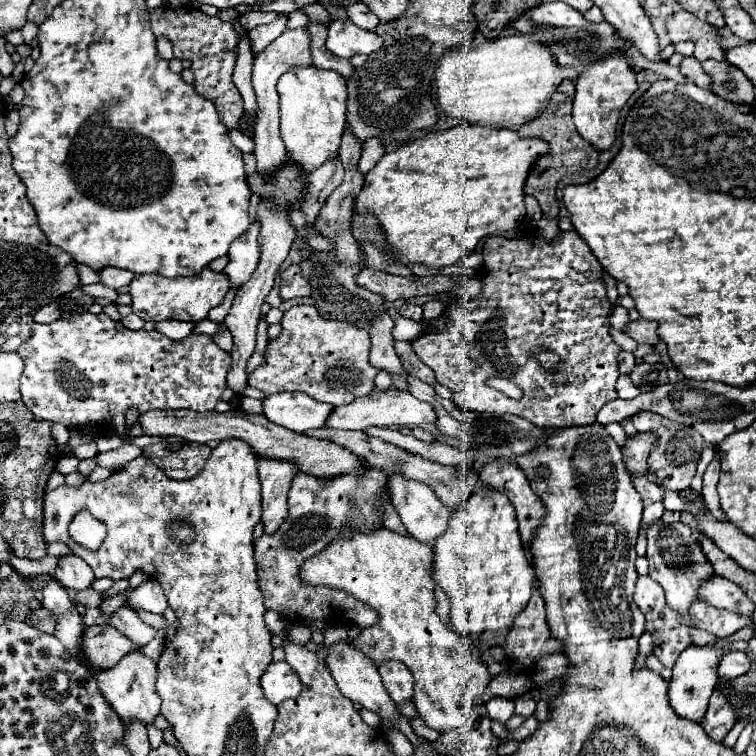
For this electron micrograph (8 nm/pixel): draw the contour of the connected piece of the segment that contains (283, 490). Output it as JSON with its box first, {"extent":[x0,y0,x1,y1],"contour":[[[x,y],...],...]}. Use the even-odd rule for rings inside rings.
{"extent":[258,457,298,533],"contour":[[[258,457],[258,467],[260,467],[260,481],[262,481],[264,531],[274,533],[288,515],[286,497],[292,479],[298,473],[298,467],[292,461],[282,461],[272,457]]]}

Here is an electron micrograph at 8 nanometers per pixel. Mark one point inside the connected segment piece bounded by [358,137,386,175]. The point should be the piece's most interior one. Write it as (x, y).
(373, 148)

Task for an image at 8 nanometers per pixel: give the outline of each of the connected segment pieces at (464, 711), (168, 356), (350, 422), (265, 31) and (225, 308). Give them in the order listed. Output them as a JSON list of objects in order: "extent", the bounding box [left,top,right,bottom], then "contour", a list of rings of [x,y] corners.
[{"extent":[300,527,490,733],"contour":[[[374,527],[370,533],[364,533],[360,529],[346,529],[344,535],[332,539],[332,543],[328,543],[324,551],[316,553],[314,559],[304,561],[304,565],[300,567],[300,579],[308,585],[324,585],[346,591],[348,595],[354,595],[354,599],[358,599],[360,603],[378,611],[378,623],[360,629],[358,637],[352,639],[350,645],[368,655],[368,659],[372,659],[374,665],[380,665],[384,661],[404,663],[412,671],[416,681],[414,705],[418,717],[430,729],[444,733],[464,725],[470,709],[474,707],[474,699],[486,691],[490,683],[490,673],[484,659],[480,657],[480,651],[472,653],[468,641],[456,635],[450,627],[446,627],[436,615],[434,583],[430,579],[430,571],[432,571],[432,549],[426,543],[414,539],[412,535],[400,535],[386,527]]]},{"extent":[18,311,232,427],"contour":[[[90,311],[80,317],[58,319],[52,325],[34,323],[32,337],[18,347],[18,355],[24,361],[24,373],[20,377],[22,401],[36,417],[64,423],[66,427],[76,423],[108,423],[116,413],[124,413],[130,407],[138,407],[140,413],[150,409],[214,409],[226,389],[226,375],[232,365],[230,355],[222,351],[210,335],[192,333],[186,339],[172,341],[160,331],[130,331],[106,313],[94,315]]]},{"extent":[326,389,436,429],"contour":[[[388,389],[388,391],[372,391],[366,397],[354,399],[350,405],[336,407],[332,415],[326,421],[326,427],[330,429],[368,429],[368,427],[418,427],[418,425],[430,425],[436,421],[436,413],[430,403],[424,403],[416,399],[410,393],[398,391],[398,389]]]},{"extent":[248,17,286,55],"contour":[[[286,17],[274,21],[270,25],[258,25],[252,31],[248,31],[250,45],[252,45],[252,55],[258,55],[268,43],[272,43],[278,35],[282,35],[284,29],[286,29]]]},{"extent":[208,289,236,323],"contour":[[[230,289],[230,291],[226,293],[226,297],[222,299],[222,303],[220,303],[218,307],[214,307],[214,309],[208,313],[208,319],[210,319],[210,321],[216,321],[216,323],[222,323],[224,317],[228,315],[228,311],[230,311],[230,305],[232,305],[234,295],[236,295],[236,291]]]}]

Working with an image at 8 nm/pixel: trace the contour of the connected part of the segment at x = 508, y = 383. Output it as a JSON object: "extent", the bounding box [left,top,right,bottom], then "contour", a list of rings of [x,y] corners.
{"extent":[488,377,523,400],"contour":[[[491,377],[488,380],[488,385],[502,391],[510,398],[519,400],[523,393],[522,390],[515,384],[512,379],[504,379],[504,377]]]}

